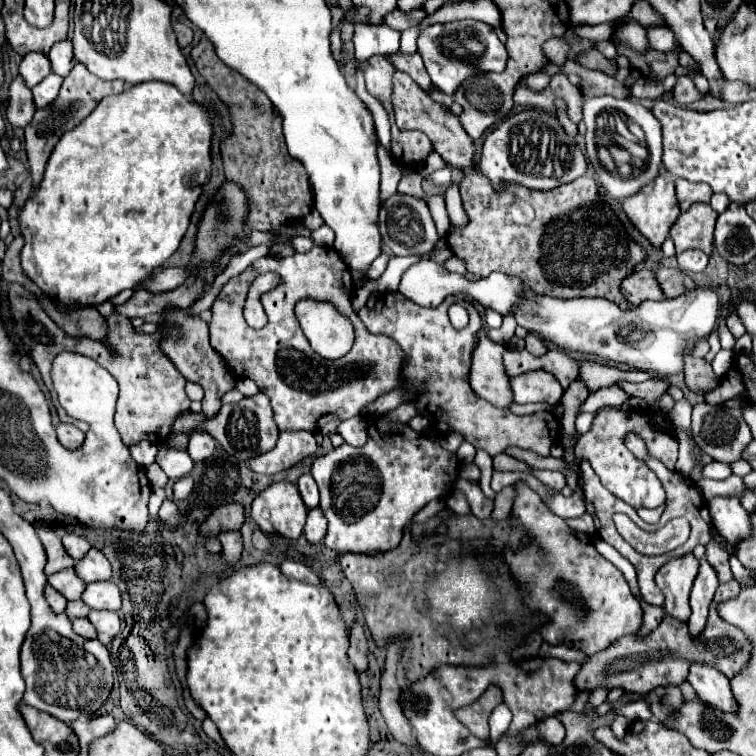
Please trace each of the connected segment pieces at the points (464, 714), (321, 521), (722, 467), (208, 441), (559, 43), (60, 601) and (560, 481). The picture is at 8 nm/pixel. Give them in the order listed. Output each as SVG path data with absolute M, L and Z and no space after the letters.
M497 684L489 686L487 692L477 700L477 704L469 706L469 708L461 708L457 718L471 730L473 736L481 738L481 740L489 740L489 716L493 712L493 708L503 700L501 696L501 688L497 688Z
M319 508L309 510L303 534L305 534L307 542L311 542L311 544L319 544L325 538L325 534L327 534L327 520L325 520L325 516L323 516L323 512Z
M711 462L711 464L705 464L701 468L701 476L703 478L713 478L713 480L725 480L729 478L733 472L731 472L731 466L727 464L721 464L721 462Z
M191 432L187 452L195 462L205 462L215 452L213 436L209 436L207 432Z
M553 38L553 40L545 42L543 52L545 52L545 56L547 56L549 62L553 62L557 66L563 66L567 62L567 58L569 58L571 44L565 38Z
M45 586L45 600L47 600L47 604L51 606L51 610L53 610L55 614L61 614L61 612L65 610L67 600L65 600L59 592L55 592L51 586Z
M535 470L535 476L551 486L553 490L563 490L565 488L565 476L561 472L549 472L549 470Z

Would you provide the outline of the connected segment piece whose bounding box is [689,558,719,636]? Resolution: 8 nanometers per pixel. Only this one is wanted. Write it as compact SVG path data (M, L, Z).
M701 558L699 574L697 574L693 590L691 590L691 618L689 618L691 636L697 636L705 628L709 604L713 600L717 586L719 586L719 580L717 580L715 570L709 566L709 562L705 558Z

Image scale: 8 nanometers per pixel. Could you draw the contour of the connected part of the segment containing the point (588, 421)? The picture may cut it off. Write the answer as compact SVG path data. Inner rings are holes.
M599 410L591 413L585 412L576 418L575 426L576 428L579 428L579 435L582 435L590 430L591 424L593 423L597 412L599 412Z

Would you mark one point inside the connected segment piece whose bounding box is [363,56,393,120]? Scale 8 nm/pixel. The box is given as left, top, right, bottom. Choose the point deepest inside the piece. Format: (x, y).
(377, 72)

